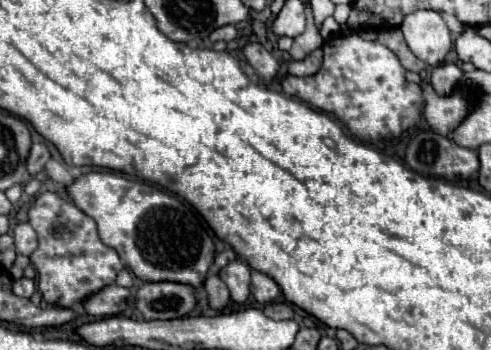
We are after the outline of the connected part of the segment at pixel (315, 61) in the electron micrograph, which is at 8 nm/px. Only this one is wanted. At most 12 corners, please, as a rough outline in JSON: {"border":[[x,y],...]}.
{"border":[[323,52],[291,62],[289,74],[311,76],[321,68]]}

